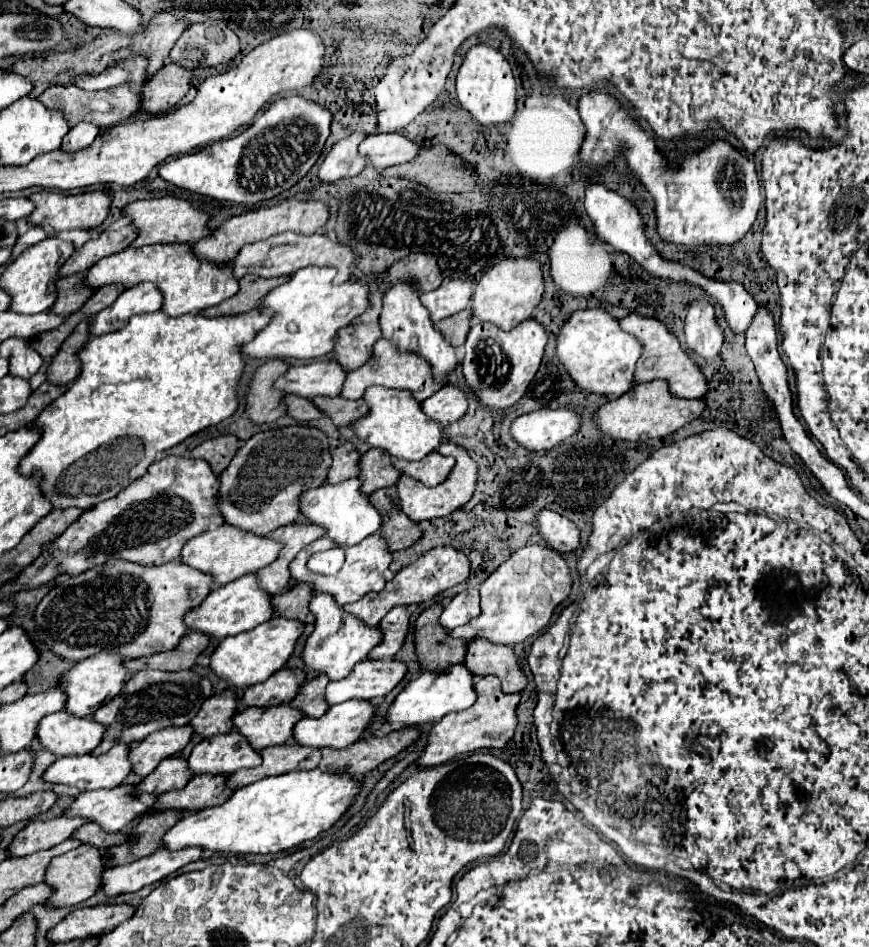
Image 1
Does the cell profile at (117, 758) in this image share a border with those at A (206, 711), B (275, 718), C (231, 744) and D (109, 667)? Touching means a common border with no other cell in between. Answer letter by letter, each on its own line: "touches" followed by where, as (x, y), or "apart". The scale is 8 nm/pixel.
A: apart
B: apart
C: apart
D: apart

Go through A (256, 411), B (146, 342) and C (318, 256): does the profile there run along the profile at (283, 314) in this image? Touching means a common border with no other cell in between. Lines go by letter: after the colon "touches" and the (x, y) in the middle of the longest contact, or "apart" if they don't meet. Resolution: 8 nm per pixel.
A: touches (279, 359)
B: touches (258, 331)
C: touches (324, 266)

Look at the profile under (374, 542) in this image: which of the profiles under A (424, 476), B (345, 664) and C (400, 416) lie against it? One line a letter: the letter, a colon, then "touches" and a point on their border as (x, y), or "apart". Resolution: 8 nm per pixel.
A: apart
B: touches (332, 596)
C: apart

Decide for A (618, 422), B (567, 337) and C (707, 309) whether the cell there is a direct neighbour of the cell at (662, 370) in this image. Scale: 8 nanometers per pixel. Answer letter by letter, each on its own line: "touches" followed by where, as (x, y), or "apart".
A: touches (669, 389)
B: touches (641, 345)
C: touches (690, 351)

